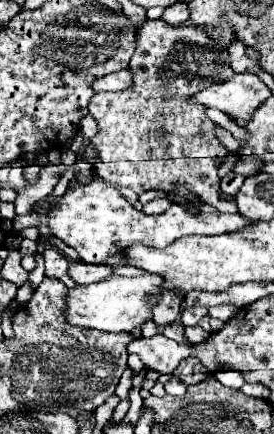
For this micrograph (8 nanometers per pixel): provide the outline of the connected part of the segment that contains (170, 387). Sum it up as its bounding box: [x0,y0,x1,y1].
[165,377,187,396]

